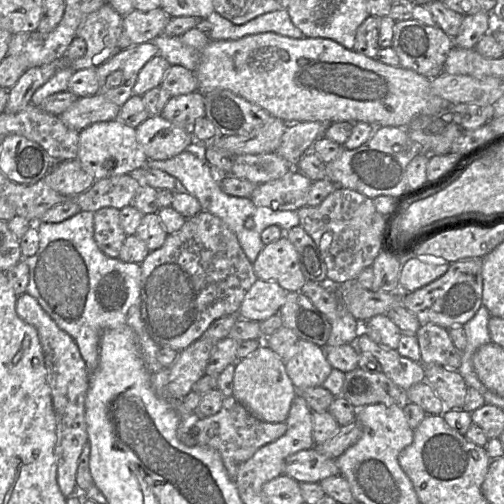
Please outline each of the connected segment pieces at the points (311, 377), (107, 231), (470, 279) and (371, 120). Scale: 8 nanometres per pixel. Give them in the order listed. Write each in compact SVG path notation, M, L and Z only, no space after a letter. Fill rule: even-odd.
M299 339L291 356L285 361L285 369L295 388L302 390L308 387L322 386L333 367L327 360L323 347Z
M102 208L94 213L94 239L99 249L111 258L118 258L127 237L120 225L120 210Z
M481 257L450 263L448 271L435 281L414 292L403 293L403 306L417 317L421 326L427 323L434 323L446 329L463 326L482 306L482 265Z
M196 27L190 29L181 37L182 42L197 49L200 54L200 63L194 74L198 81L198 90L203 95L212 92L214 90L229 90L234 94L246 99L252 104L255 104L264 110L266 110L272 117L276 117L285 123L296 124L300 122L322 122L322 123L334 123L334 122L364 122L374 127L392 126L399 128L407 128L408 125L419 116L433 116L443 109L452 105L443 98L433 94L431 89L431 79L418 74L417 72L403 68L401 66L392 67L390 65L381 63L374 58L366 57L362 54L355 52L354 50L348 50L341 44L324 38L308 38L301 39L289 38L276 33L267 32L255 35L248 35L238 40L211 40L208 34L201 32Z

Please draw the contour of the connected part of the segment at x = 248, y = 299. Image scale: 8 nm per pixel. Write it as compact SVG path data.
M257 279L246 293L237 316L261 322L279 312L287 292L278 284Z

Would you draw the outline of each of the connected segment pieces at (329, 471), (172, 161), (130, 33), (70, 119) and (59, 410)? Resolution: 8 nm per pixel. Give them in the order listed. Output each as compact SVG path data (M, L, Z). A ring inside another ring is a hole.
M315 448L301 450L287 457L284 475L300 482L320 482L340 474L336 459L319 453Z
M185 150L167 160L148 160L149 168L159 169L177 179L180 190L194 196L201 205L202 211L220 218L227 227L236 235L242 250L253 264L258 254L263 249L261 240L262 231L271 225L279 226L283 232L300 225L298 211L273 211L267 207L257 207L250 198L234 197L224 193L220 187L220 178L215 173L215 168L210 166L202 157L201 151ZM252 217L255 226L253 229L245 228L245 220Z
M161 7L148 12L134 10L124 16L118 40L120 50L149 42L162 35L170 18Z
M103 94L78 98L59 117L62 122L77 131L98 123L113 121L120 110L120 106L109 101Z
M28 293L18 296L16 313L24 322L34 327L42 347L55 416L57 483L63 496L68 498L76 494L78 459L88 441L85 399L89 387L89 372L74 339L57 326L33 296Z

